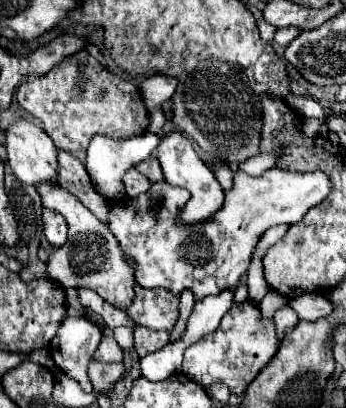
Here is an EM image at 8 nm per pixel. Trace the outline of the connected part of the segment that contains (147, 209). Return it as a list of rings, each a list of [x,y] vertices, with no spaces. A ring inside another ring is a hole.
[[[269,169],[263,177],[251,177],[237,171],[233,187],[225,191],[223,207],[217,213],[203,223],[181,225],[177,215],[191,193],[161,181],[153,183],[145,195],[121,204],[109,203],[107,225],[125,255],[135,261],[141,287],[163,287],[175,295],[189,289],[195,301],[201,301],[207,295],[219,295],[223,289],[235,289],[249,269],[251,253],[261,235],[273,225],[299,223],[311,207],[325,199],[327,191],[329,181],[321,173]]]

